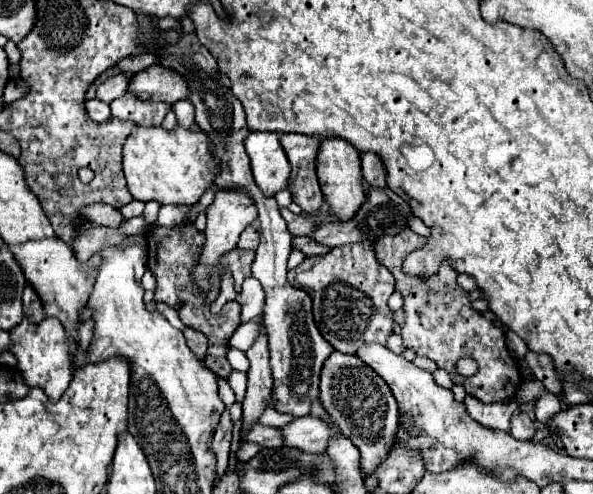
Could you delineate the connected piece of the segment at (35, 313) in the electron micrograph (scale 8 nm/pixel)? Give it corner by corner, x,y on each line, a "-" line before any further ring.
26,284
26,290
24,290
24,314
30,316
36,324
38,324
38,320
44,318
44,304
42,304
38,292
30,284

